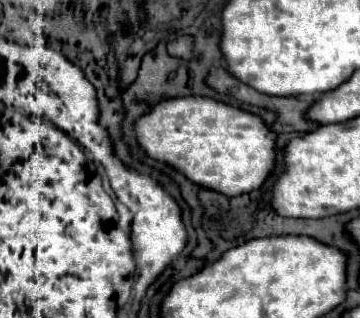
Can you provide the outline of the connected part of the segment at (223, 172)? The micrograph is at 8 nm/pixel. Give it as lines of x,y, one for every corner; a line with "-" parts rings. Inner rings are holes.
213,97
165,99
137,121
135,131
149,157
165,161
193,183
229,197
263,187
275,171
277,133
259,115

